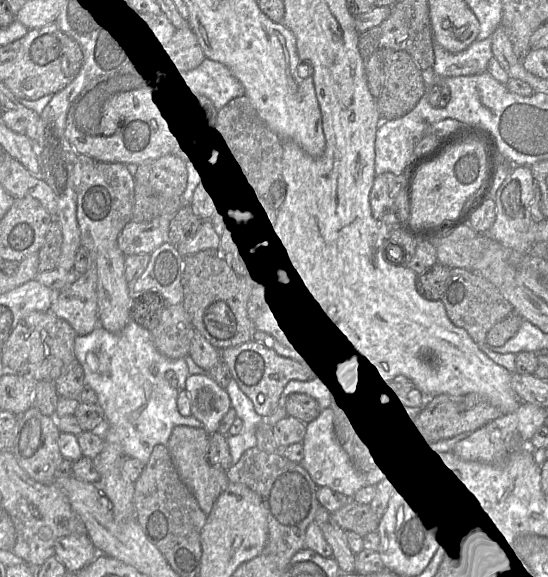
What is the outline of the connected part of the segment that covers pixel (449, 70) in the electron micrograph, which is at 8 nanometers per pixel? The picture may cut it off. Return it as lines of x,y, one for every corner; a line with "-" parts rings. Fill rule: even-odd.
491,38
476,40
458,53
447,51
434,39
433,49
435,62
432,70
439,78
483,73
487,70
489,60
494,57

